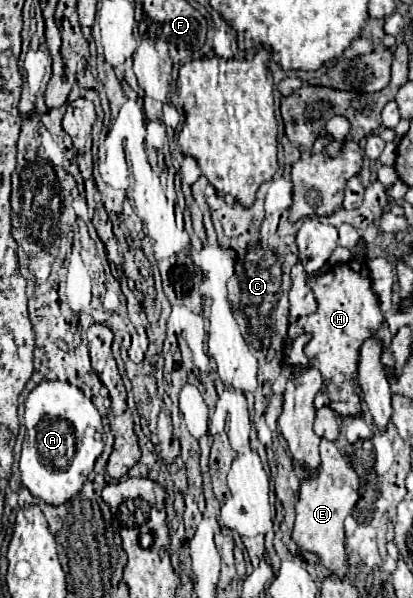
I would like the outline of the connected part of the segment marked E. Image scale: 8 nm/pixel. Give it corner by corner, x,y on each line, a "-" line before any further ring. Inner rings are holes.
322,439
320,443
320,455
322,463
316,471
312,471
300,485
298,501
296,501
296,525
292,531
294,543
310,553
316,553
322,563
336,573
338,577
344,577
346,563
344,563
344,519
352,513
356,501
358,501
358,487
360,479
356,471
350,467
350,463
340,455
334,443

